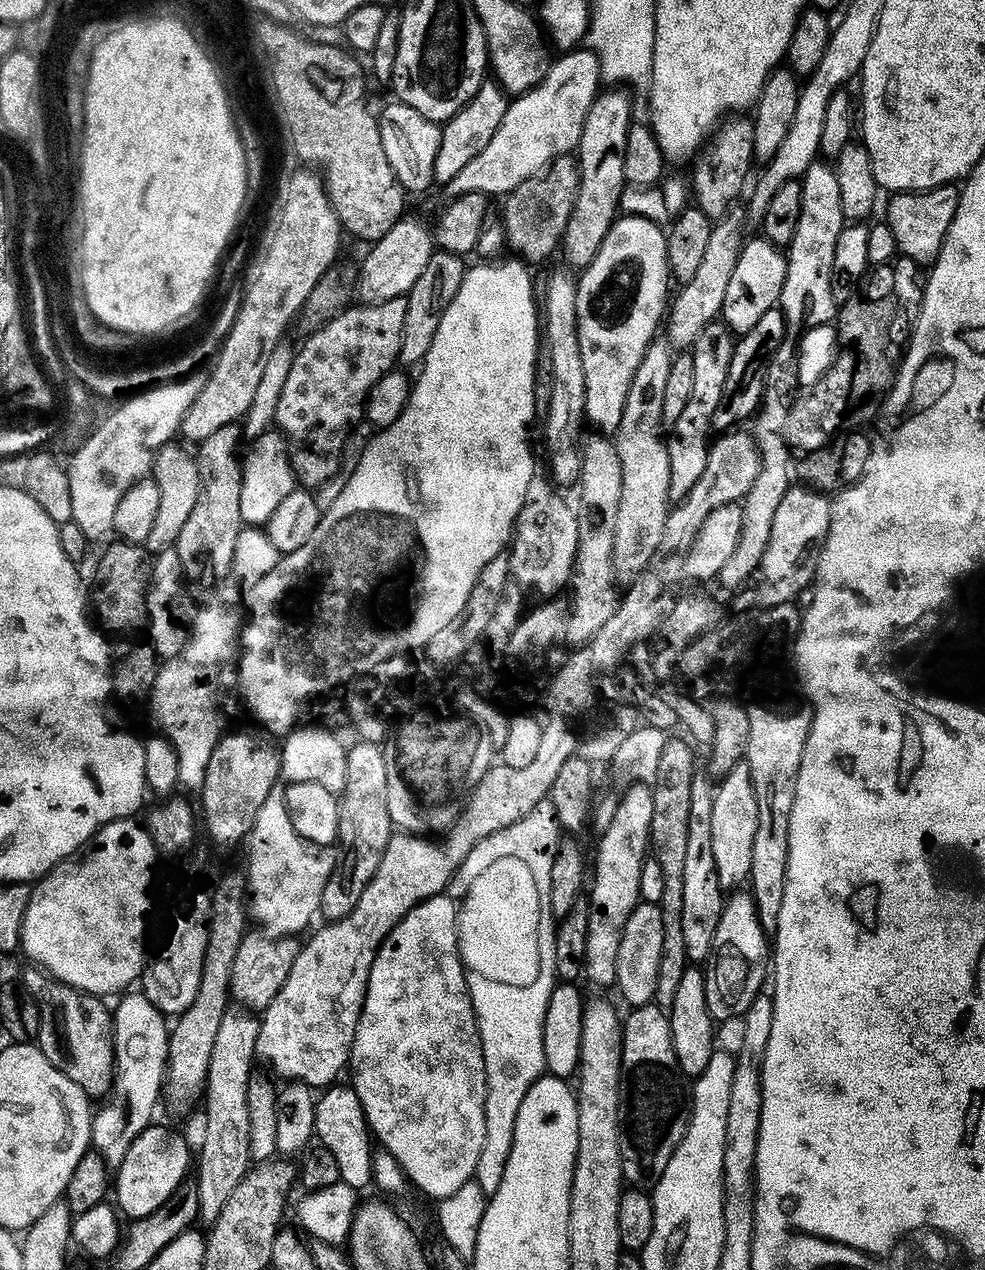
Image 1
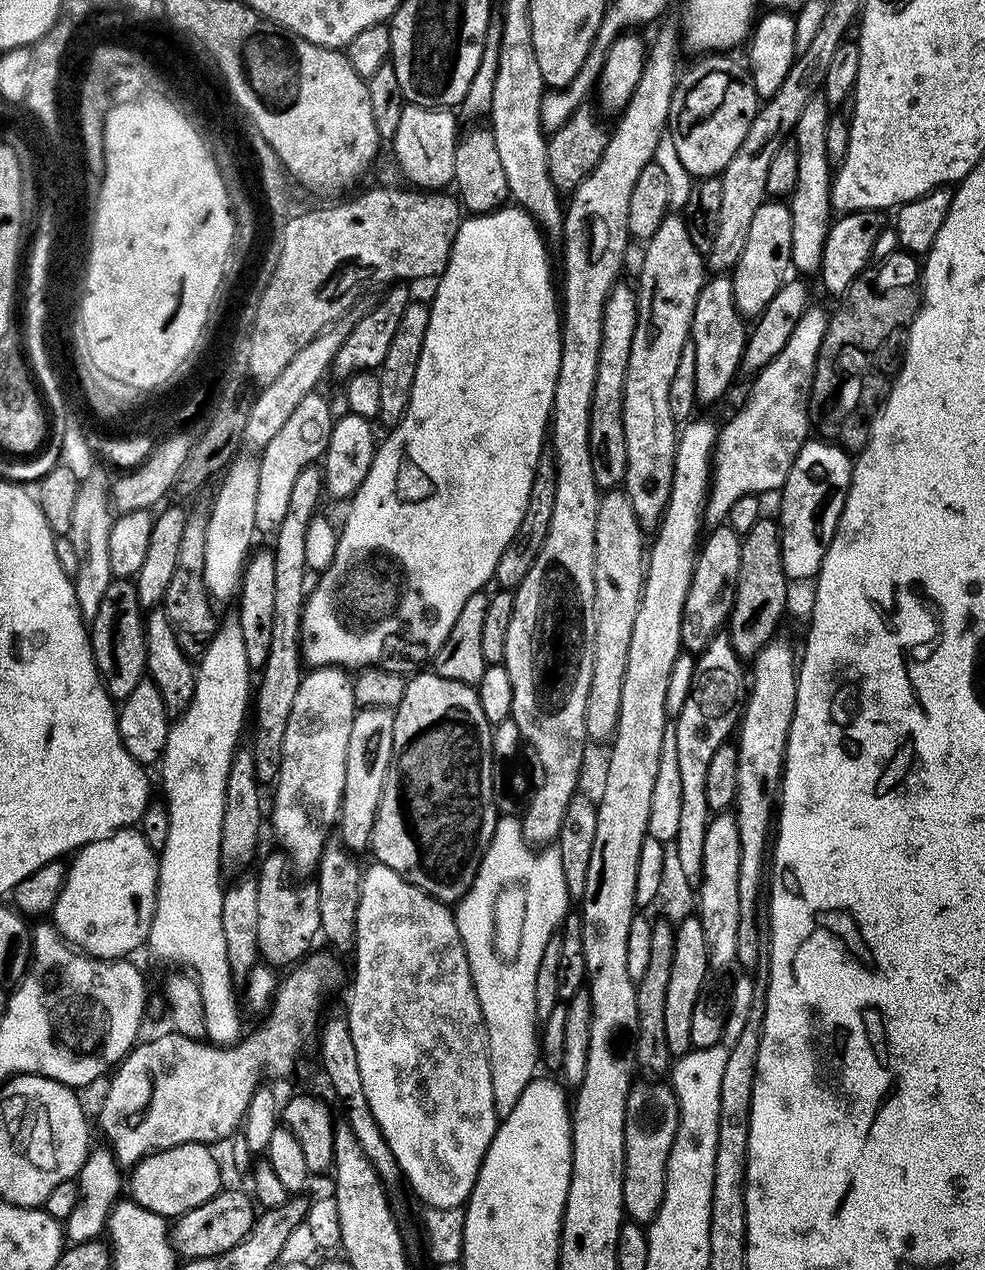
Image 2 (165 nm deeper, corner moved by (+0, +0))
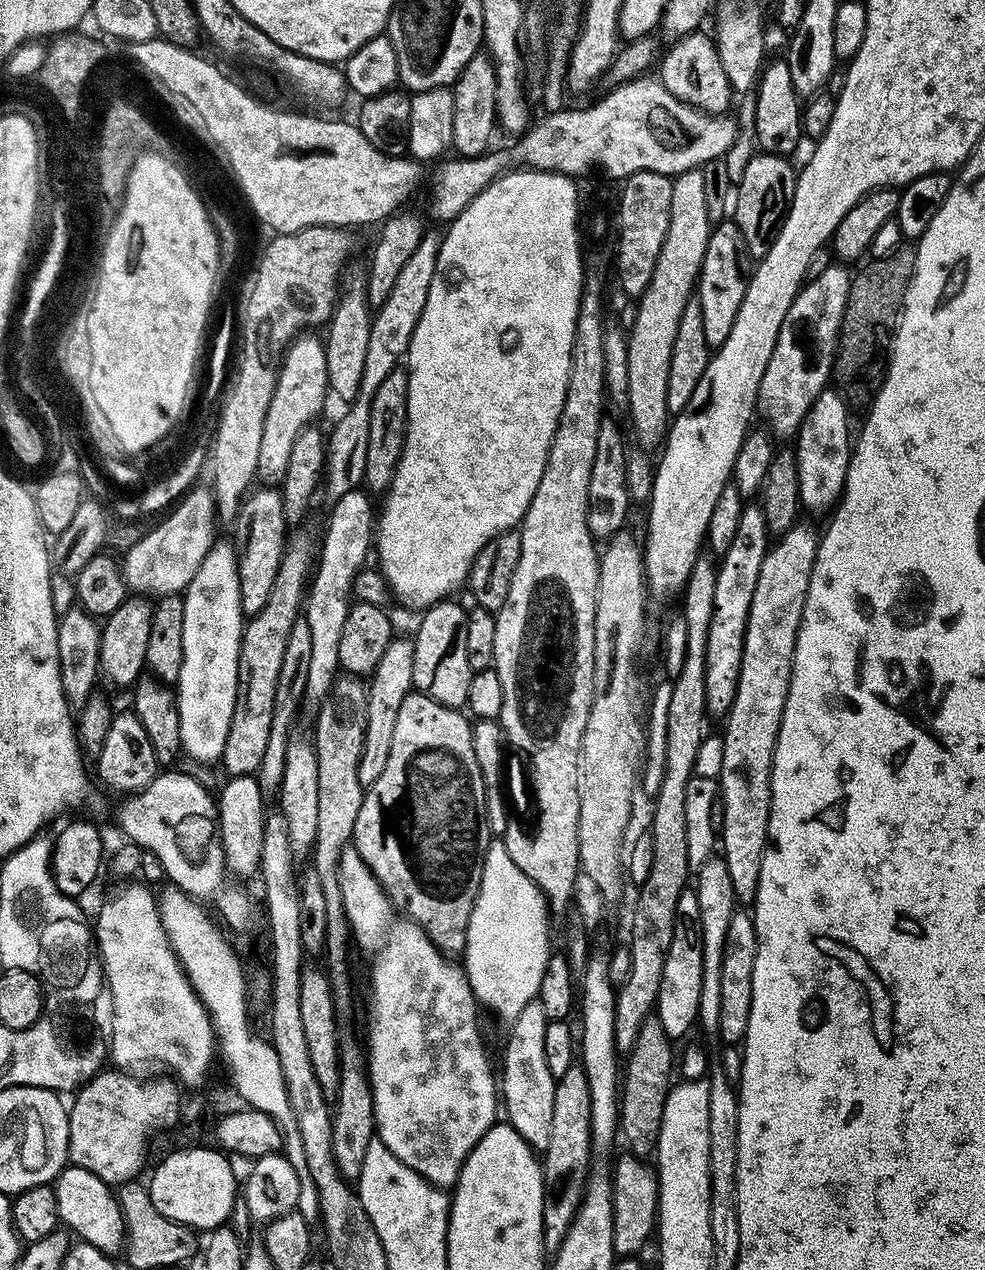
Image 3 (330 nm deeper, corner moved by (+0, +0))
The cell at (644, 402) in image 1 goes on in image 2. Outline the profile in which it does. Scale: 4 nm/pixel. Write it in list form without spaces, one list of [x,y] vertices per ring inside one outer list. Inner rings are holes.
[[[680,214],[665,216],[642,249],[645,261],[638,279],[634,342],[630,342],[630,366],[626,366],[626,474],[622,491],[634,506],[641,528],[652,530],[664,516],[672,489],[678,425],[670,414],[670,382],[678,358],[682,358],[682,346],[690,342],[694,306],[706,279],[706,256],[694,246]]]

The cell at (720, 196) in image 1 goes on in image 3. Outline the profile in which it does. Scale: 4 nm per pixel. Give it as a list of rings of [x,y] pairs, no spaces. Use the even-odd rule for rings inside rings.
[[[704,30],[687,32],[685,36],[673,39],[672,44],[659,57],[658,78],[674,94],[674,98],[701,108],[704,112],[724,114],[729,111],[728,103],[734,99],[730,82],[726,78],[726,70],[722,70],[722,58],[718,58],[715,39]]]

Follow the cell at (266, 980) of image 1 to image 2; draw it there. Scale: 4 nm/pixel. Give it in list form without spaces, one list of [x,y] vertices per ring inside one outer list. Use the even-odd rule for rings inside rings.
[[[275,850],[260,864],[260,873],[255,873],[254,879],[258,886],[258,950],[259,959],[267,965],[271,965],[276,970],[291,969],[300,963],[305,956],[313,951],[316,936],[321,935],[320,923],[322,914],[318,907],[318,886],[314,882],[308,884],[292,884],[288,877],[290,865],[287,856],[283,851]]]

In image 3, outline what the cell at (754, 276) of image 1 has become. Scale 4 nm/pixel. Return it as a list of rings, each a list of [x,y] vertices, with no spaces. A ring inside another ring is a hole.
[[[755,153],[748,162],[740,184],[734,188],[734,219],[742,230],[742,238],[746,238],[748,255],[752,258],[763,258],[774,246],[774,238],[784,225],[784,217],[788,215],[788,207],[792,205],[796,189],[796,168],[787,157]]]

